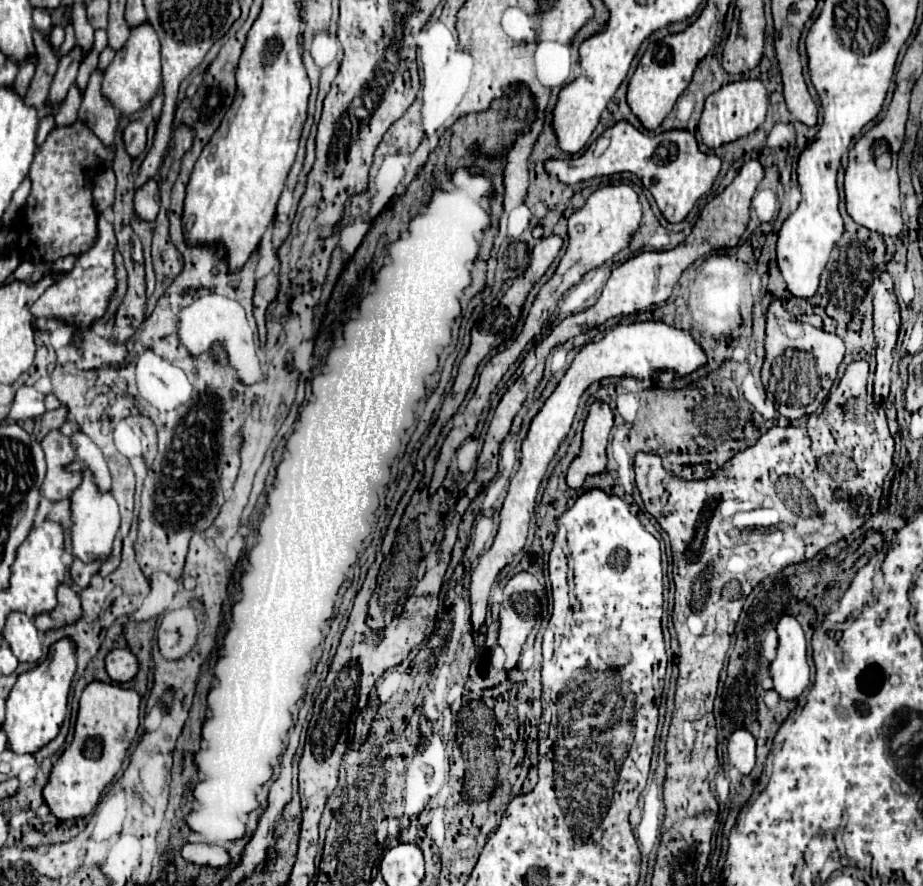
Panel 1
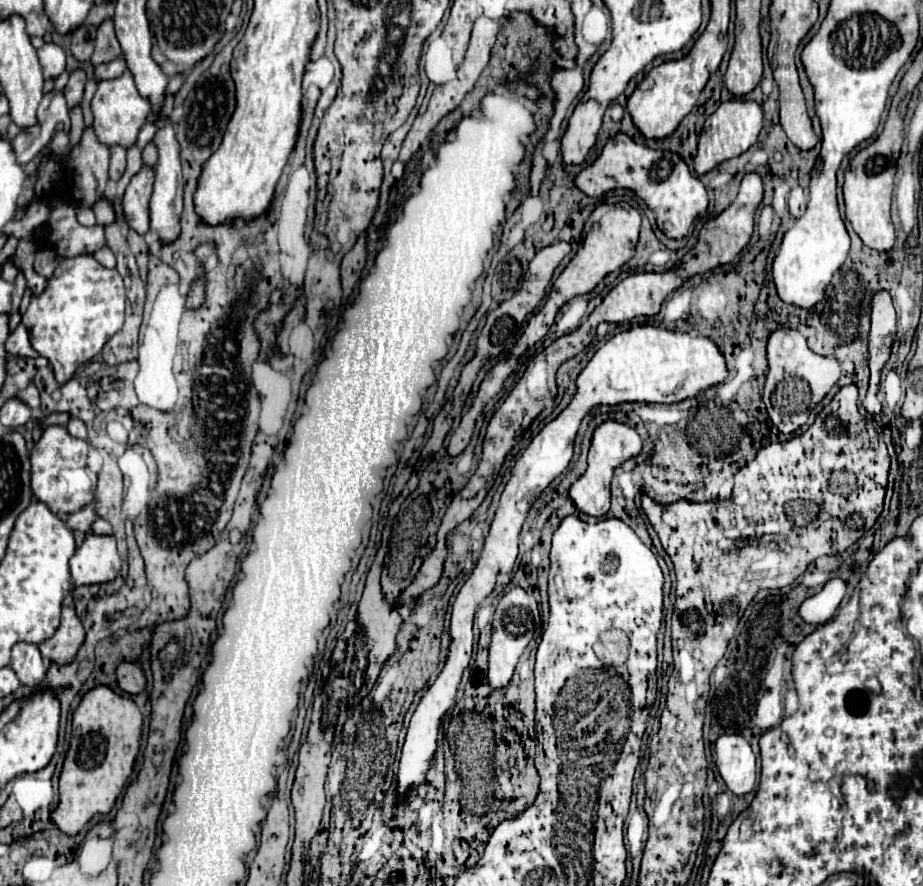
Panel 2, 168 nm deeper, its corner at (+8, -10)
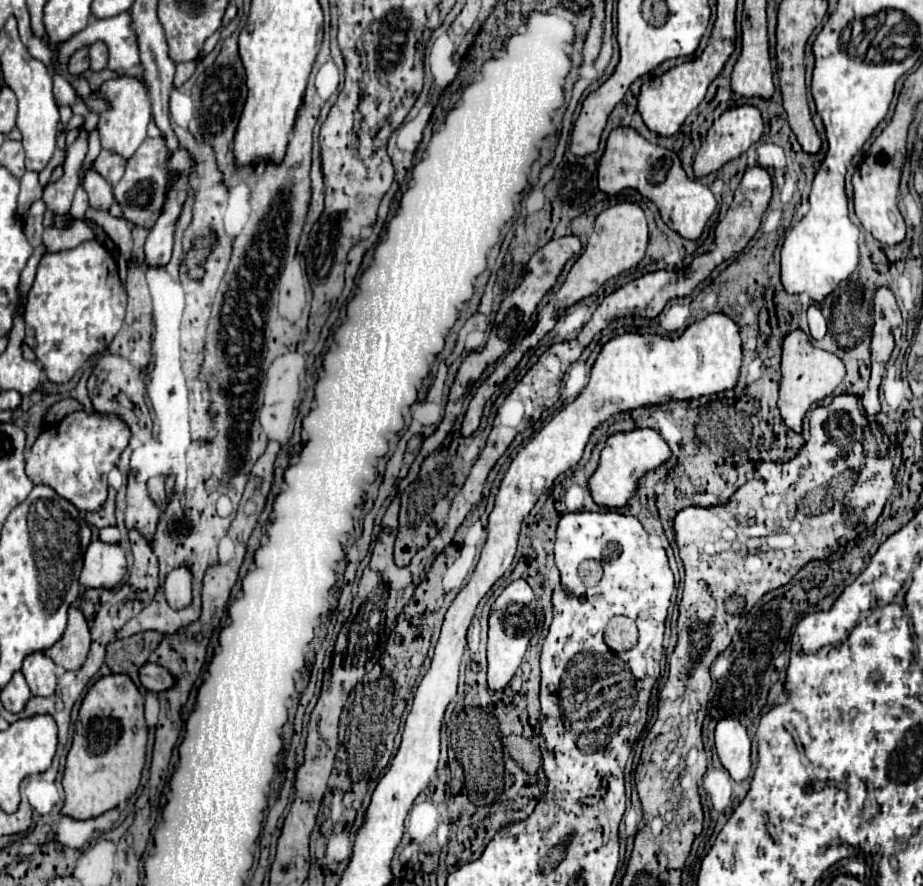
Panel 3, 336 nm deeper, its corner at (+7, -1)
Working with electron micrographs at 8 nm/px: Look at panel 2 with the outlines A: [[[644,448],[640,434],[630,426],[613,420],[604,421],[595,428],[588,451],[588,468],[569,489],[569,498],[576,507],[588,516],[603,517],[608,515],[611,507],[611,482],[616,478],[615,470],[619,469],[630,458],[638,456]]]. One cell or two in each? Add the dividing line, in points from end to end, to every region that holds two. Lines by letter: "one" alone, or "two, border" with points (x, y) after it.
A: one

